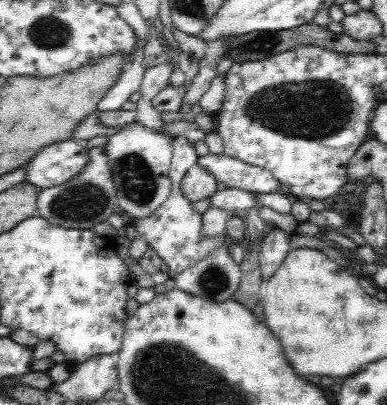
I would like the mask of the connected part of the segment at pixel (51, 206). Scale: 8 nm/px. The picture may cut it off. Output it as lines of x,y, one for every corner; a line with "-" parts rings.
92,148
89,152
90,162
76,178
52,188
39,189
36,214
50,224
67,229
90,230
120,212
116,187
103,148

